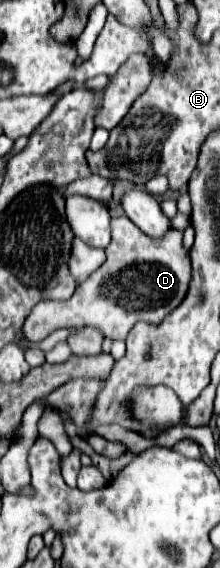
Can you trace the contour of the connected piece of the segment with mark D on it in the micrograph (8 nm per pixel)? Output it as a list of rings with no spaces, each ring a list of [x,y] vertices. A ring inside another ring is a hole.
[[[126,215],[114,217],[112,219],[112,241],[104,249],[106,261],[84,281],[76,287],[74,295],[66,301],[40,301],[30,317],[24,323],[24,335],[32,343],[40,343],[44,337],[48,337],[52,331],[60,327],[96,327],[100,329],[106,337],[112,339],[126,339],[128,331],[138,323],[160,323],[172,309],[180,305],[188,291],[190,283],[190,255],[182,247],[182,233],[172,229],[168,231],[162,239],[154,239],[144,235]]]

